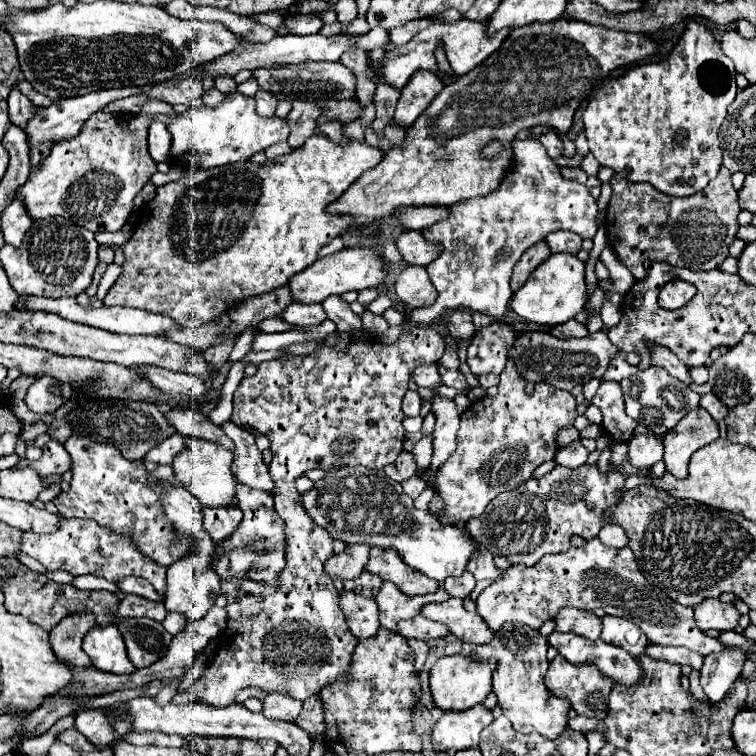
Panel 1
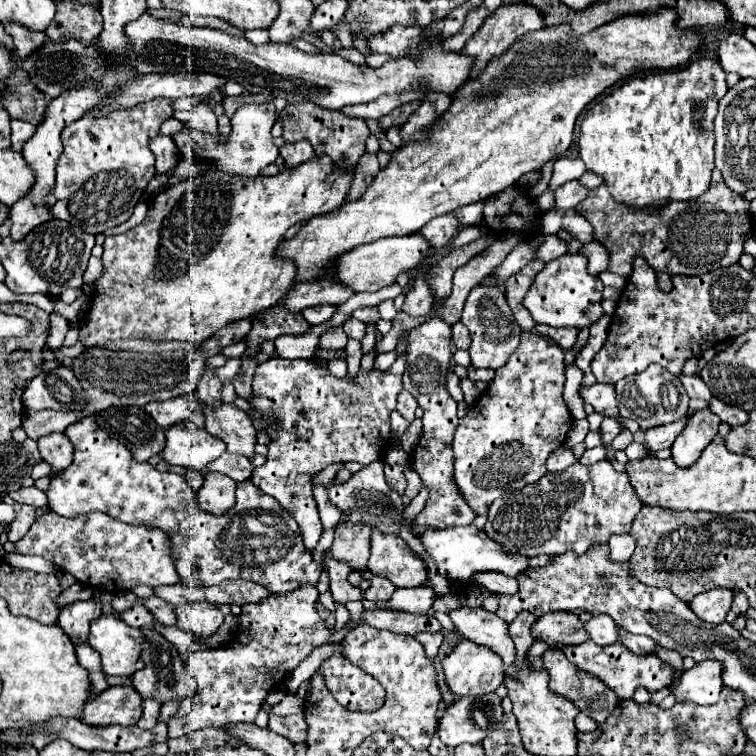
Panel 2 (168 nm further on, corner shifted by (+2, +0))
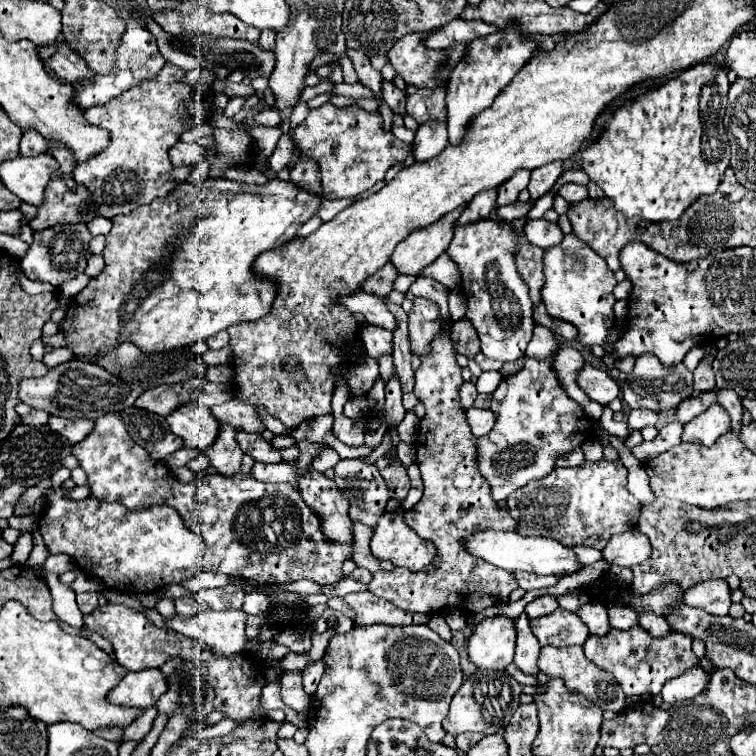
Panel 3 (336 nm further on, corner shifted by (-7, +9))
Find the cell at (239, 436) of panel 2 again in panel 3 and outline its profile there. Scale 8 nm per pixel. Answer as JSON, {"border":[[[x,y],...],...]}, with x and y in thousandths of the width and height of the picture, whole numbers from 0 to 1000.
{"border":[[[315,570],[312,583],[323,599],[328,599],[344,612],[370,612],[373,610],[373,602],[347,575],[328,575],[328,573]]]}

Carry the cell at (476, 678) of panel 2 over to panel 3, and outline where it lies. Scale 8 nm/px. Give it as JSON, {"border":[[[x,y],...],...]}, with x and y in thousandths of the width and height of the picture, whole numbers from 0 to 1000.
{"border":[[[669,813],[643,816],[630,827],[622,848],[622,872],[635,885],[669,885],[677,877],[683,853],[683,824]]]}

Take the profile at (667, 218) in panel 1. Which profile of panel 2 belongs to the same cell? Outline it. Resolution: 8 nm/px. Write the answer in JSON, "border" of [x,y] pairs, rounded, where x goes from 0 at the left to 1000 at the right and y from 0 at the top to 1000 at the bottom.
{"border":[[[948,222],[943,225],[935,254],[911,267],[888,265],[885,270],[877,270],[877,275],[829,275],[808,259],[803,243],[795,243],[779,254],[766,275],[787,302],[787,317],[808,336],[806,357],[824,368],[835,365],[837,344],[843,339],[851,339],[869,362],[927,365],[940,357],[975,349],[983,336],[985,315],[996,312],[991,267],[959,246]]]}

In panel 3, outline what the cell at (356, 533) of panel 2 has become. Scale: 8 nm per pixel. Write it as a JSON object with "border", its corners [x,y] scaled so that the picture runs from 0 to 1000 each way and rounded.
{"border":[[[450,607],[442,618],[442,636],[463,665],[463,687],[497,697],[516,660],[500,618],[476,607]]]}

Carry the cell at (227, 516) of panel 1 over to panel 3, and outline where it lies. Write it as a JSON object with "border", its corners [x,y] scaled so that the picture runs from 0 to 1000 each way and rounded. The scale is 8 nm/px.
{"border":[[[291,560],[291,573],[286,583],[270,597],[278,612],[286,618],[286,623],[294,628],[310,628],[317,623],[323,597],[315,591],[310,575],[312,575],[310,565],[302,565],[302,560]]]}

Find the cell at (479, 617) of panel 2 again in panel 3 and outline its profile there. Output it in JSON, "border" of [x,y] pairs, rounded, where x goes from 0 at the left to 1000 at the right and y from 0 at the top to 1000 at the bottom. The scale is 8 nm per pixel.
{"border":[[[690,811],[683,819],[683,832],[685,832],[685,848],[683,848],[683,866],[680,866],[680,877],[685,880],[685,885],[696,893],[712,893],[714,885],[709,880],[712,872],[712,851],[709,843],[704,840],[701,832],[701,819],[696,811]]]}

